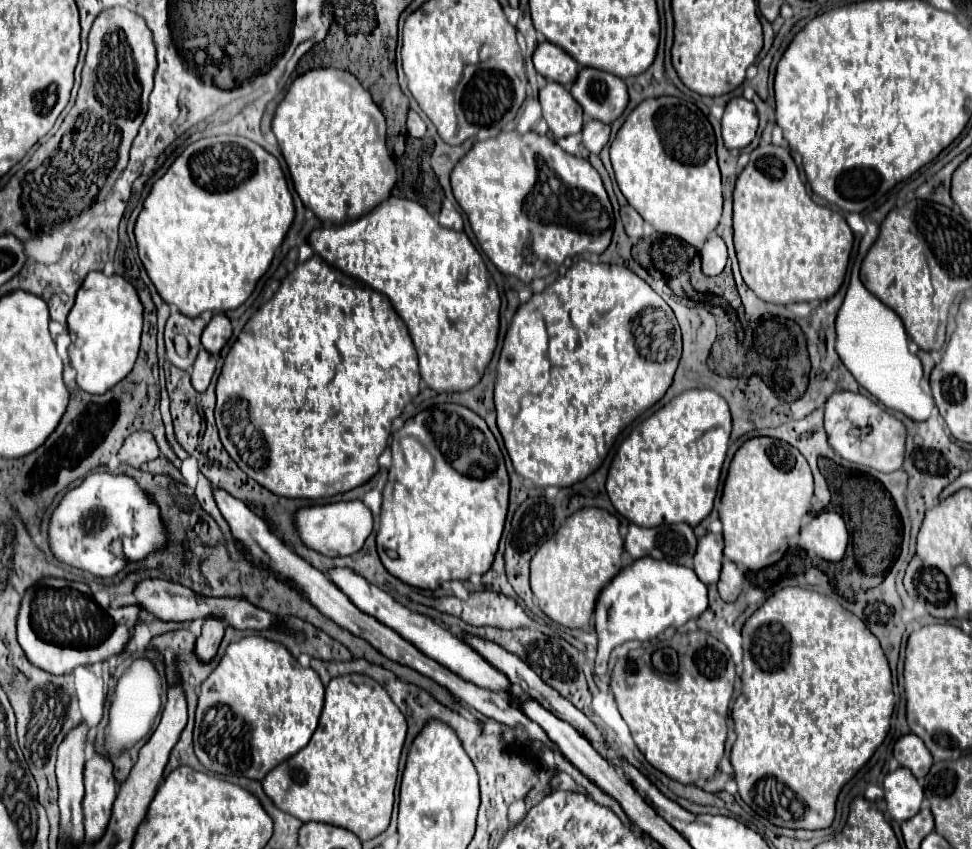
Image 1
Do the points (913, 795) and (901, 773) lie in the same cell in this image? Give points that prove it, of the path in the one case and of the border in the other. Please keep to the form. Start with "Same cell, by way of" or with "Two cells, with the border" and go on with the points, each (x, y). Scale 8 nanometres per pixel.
Same cell, by way of (915, 790)

